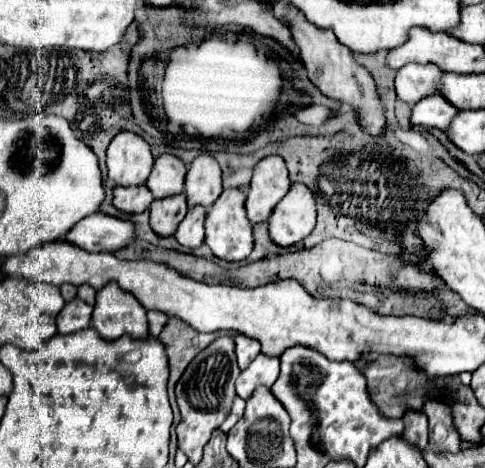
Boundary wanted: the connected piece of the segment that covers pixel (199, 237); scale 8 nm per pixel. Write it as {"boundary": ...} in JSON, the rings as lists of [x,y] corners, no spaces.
{"boundary":[[[195,206],[193,210],[187,212],[185,220],[179,224],[175,238],[181,246],[193,250],[199,248],[203,244],[203,222],[205,222],[205,210],[201,210],[201,206]]]}

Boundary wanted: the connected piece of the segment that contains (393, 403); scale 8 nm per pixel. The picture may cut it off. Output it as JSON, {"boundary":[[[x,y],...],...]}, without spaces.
{"boundary":[[[377,356],[369,358],[361,372],[365,374],[367,392],[371,400],[379,406],[379,412],[389,414],[389,418],[401,418],[407,410],[417,410],[427,400],[425,382],[429,382],[429,378],[425,374],[419,374],[409,362],[401,362],[399,358],[389,358],[389,356]]]}

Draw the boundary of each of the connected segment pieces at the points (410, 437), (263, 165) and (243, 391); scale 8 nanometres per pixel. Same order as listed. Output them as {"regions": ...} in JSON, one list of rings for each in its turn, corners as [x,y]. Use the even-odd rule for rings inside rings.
{"regions":[[[[407,412],[403,416],[403,422],[405,422],[405,432],[403,432],[405,440],[419,448],[425,448],[427,440],[429,440],[427,418],[421,412]]],[[[267,156],[253,168],[253,178],[247,190],[245,210],[251,224],[265,222],[277,202],[289,192],[289,172],[285,170],[283,158]]],[[[259,354],[249,368],[245,368],[237,382],[237,394],[247,400],[251,396],[251,392],[255,390],[255,386],[267,386],[271,388],[273,382],[279,378],[279,358],[265,358],[265,354]]]]}

